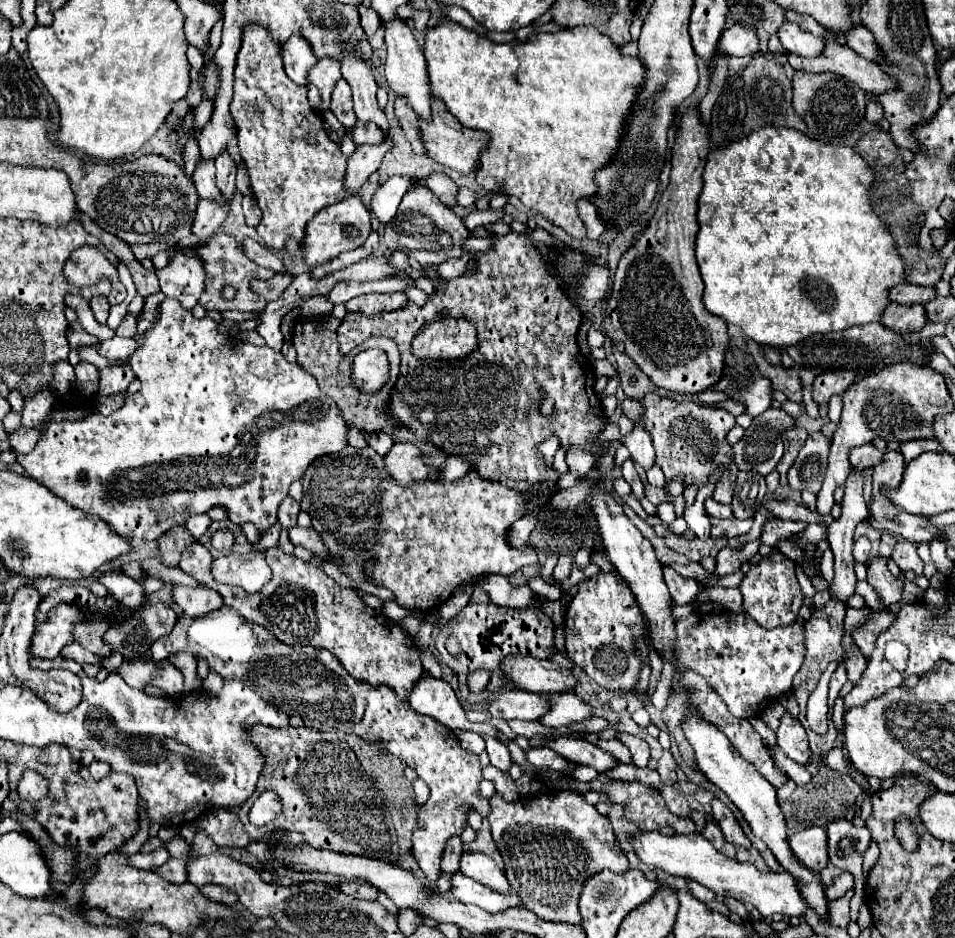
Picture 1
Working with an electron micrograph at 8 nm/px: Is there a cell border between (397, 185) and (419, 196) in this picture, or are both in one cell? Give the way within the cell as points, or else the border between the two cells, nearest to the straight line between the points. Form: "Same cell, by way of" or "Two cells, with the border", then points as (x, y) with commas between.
Two cells, with the border (384, 225), (396, 216), (397, 210), (407, 192), (410, 192), (410, 189), (413, 189), (416, 185), (423, 183)

